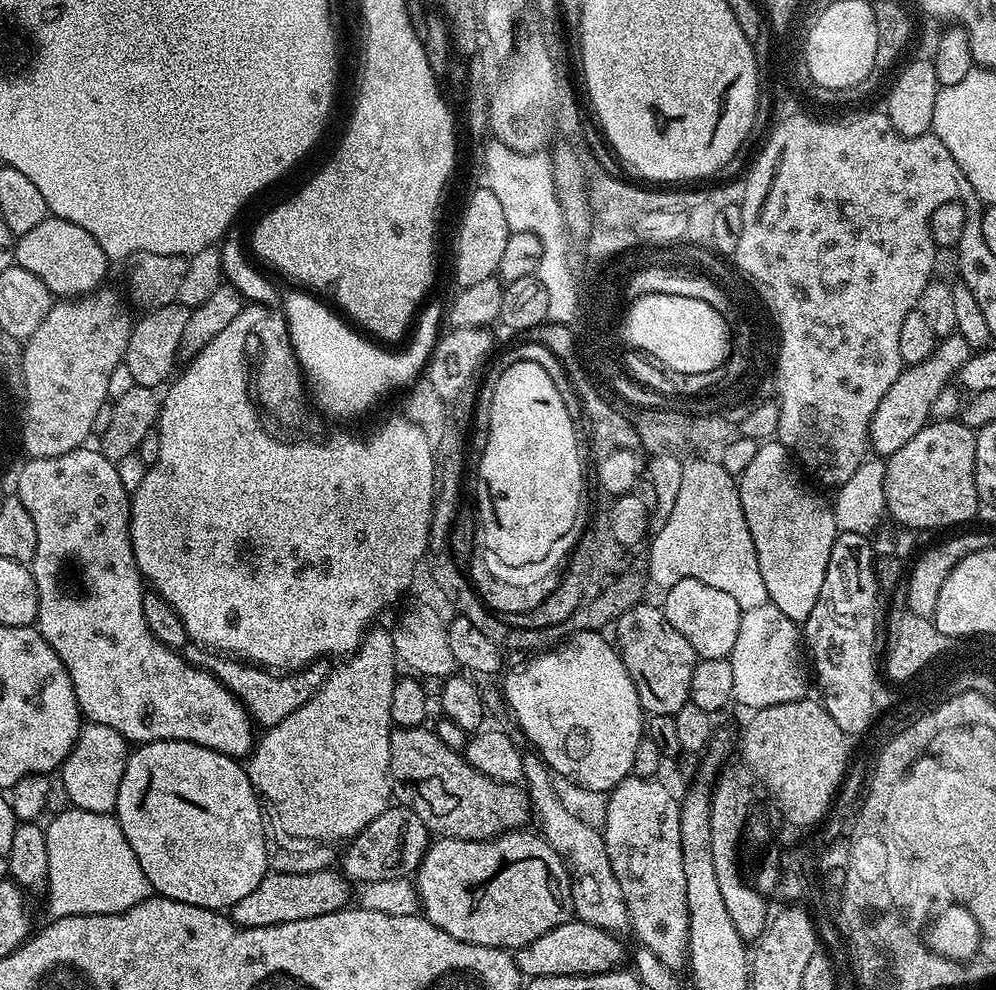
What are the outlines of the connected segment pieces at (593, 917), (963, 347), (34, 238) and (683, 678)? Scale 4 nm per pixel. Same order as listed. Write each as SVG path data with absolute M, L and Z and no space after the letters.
M530 752L524 756L522 780L535 819L538 818L540 822L541 835L565 860L569 875L573 878L573 911L577 919L619 936L628 934L631 931L629 911L626 910L621 886L610 866L603 833L568 810L552 782L554 778L551 771L537 753Z
M953 334L943 337L936 349L922 362L901 368L894 386L886 390L868 427L871 451L877 452L881 458L887 458L902 450L902 446L906 446L906 442L910 442L910 438L914 438L914 434L918 434L918 430L932 420L932 407L939 392L953 383L960 367L972 357L973 351L966 338Z
M50 214L34 230L26 230L15 241L15 263L40 278L53 297L79 298L95 292L105 283L110 261L98 246L98 242L82 226L74 226L72 220L63 220L61 216Z
M649 602L635 604L630 610L616 619L615 647L620 653L622 662L638 690L640 706L649 717L654 715L675 716L682 706L690 703L690 677L694 675L694 666L698 659L694 646L666 622L663 607L656 608Z

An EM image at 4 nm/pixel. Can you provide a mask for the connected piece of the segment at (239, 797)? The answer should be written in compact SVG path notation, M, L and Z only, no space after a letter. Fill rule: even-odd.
M159 740L141 744L129 755L114 815L153 893L199 908L230 910L270 871L263 811L261 797L239 759L185 740Z

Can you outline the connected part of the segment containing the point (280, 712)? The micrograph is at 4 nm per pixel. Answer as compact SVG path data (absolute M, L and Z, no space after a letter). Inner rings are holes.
M191 642L183 648L182 655L189 664L210 673L214 678L218 678L218 682L222 682L222 686L229 688L253 721L259 727L261 724L261 729L264 730L282 722L282 718L290 718L290 714L294 714L298 706L306 706L306 702L314 698L314 694L320 689L322 682L326 682L333 669L333 665L327 659L323 659L306 664L295 672L277 674L275 671L249 664L239 658L213 654L209 649Z

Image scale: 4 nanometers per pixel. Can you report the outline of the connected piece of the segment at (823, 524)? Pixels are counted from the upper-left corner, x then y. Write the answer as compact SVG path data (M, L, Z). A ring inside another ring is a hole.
M773 438L757 447L750 466L738 476L742 511L757 550L766 594L770 603L795 622L807 620L810 610L814 610L814 602L818 602L830 550L838 535L829 501L812 492L799 471L786 445Z

